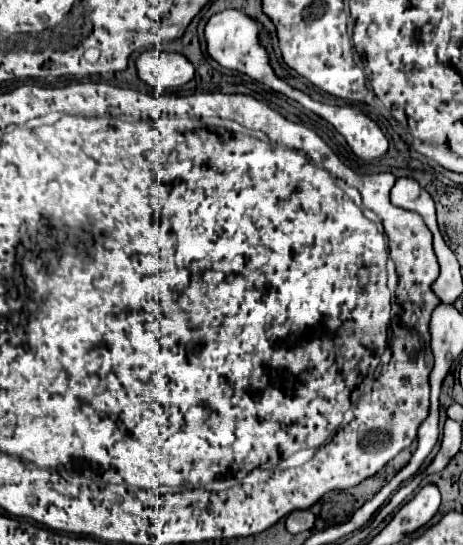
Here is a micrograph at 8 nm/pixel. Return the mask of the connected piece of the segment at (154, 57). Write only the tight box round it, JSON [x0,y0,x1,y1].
[136,50,194,94]

